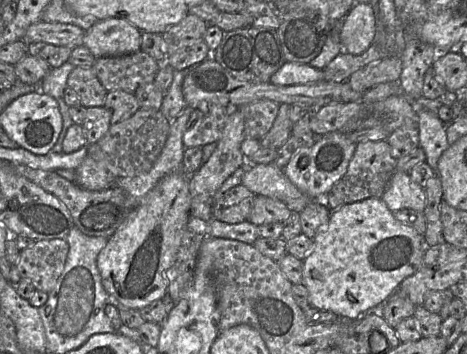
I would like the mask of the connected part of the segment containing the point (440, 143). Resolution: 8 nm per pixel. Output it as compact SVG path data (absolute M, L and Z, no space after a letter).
M420 97L416 101L409 100L418 116L419 147L426 154L426 163L431 169L438 170L438 160L449 147L446 135L446 124L438 115L440 100Z

